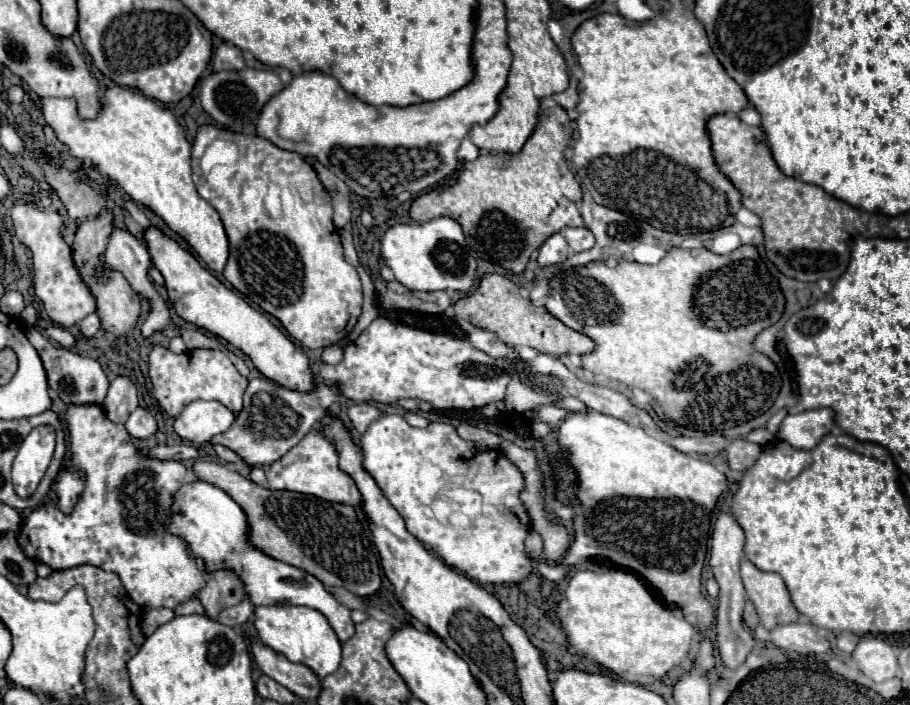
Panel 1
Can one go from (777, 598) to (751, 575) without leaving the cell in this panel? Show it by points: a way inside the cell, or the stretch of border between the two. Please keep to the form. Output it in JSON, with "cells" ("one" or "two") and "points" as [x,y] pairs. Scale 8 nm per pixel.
{"cells":"one","points":[[764,586]]}

